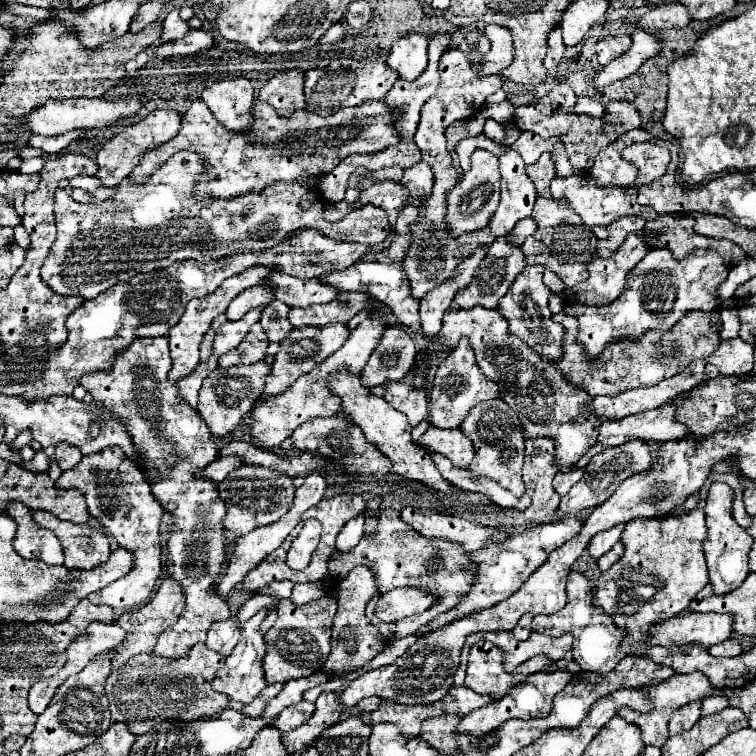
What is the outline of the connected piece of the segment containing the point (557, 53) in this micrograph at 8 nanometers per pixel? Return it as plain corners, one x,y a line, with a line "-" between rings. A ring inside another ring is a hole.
559,26
555,30
551,30
549,34
549,40
547,40
547,54
545,54
545,60
543,60
543,66
547,70
555,68
561,61
561,56
565,52
565,46
563,46
563,38
561,38
561,30

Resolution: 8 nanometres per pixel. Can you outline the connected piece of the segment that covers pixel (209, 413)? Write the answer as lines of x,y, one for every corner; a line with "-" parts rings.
255,362
251,366
235,366
233,374
229,374
227,368
217,368
211,372
199,390
199,402
197,412
211,428
213,436
225,436
231,434
235,428
241,426
243,414
249,412
249,408
255,404
255,398
259,398
259,390
263,388
263,382
267,378
269,364
267,362

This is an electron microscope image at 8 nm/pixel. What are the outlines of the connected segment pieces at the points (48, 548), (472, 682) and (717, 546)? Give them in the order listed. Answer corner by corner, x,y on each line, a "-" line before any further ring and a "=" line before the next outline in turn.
7,506
7,514
17,522
17,536
13,540
15,552
25,560
43,560
51,566
63,564
61,542
51,534
51,530
41,528
27,506
=
481,640
469,652
465,686
469,686
471,690
475,690
479,694
499,700
513,686
525,682
527,676
543,672
551,664
553,662
547,656
535,656
535,658
523,662
523,666
517,666
513,672
505,672
499,650
495,650
495,646
491,646
491,642
=
715,482
711,486
711,490
709,490
707,504
705,504
707,538
703,542
703,552
705,552
705,560
707,560
707,568
709,568
709,580
713,584
713,590
719,592
719,594
727,594
727,592
735,590
737,586
743,584
743,580
749,574
747,554
751,550
753,538
731,516
731,504
733,504
733,490
731,490
731,486

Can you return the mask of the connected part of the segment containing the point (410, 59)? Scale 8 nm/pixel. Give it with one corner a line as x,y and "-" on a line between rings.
409,34
393,44
387,66
403,80
417,80
427,68
427,44
429,40
421,34

